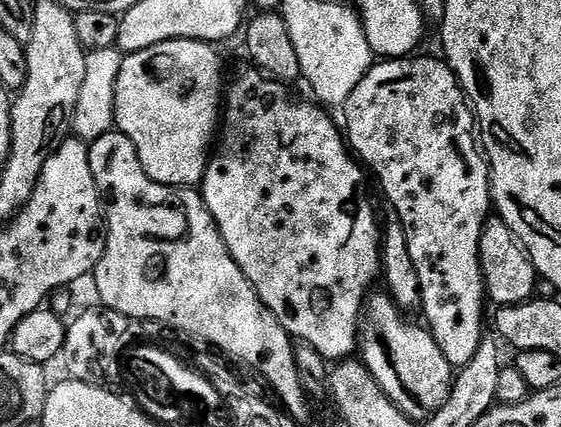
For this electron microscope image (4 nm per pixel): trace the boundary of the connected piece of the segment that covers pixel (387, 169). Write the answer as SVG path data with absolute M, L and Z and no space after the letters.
M408 56L405 58L389 58L379 60L372 65L368 74L363 77L361 84L357 84L355 91L349 96L345 113L347 113L347 130L345 126L345 138L350 149L357 155L358 161L368 171L375 173L383 194L395 205L394 217L399 219L403 225L407 243L409 244L409 256L413 256L413 268L417 268L417 280L421 280L419 289L419 300L421 303L421 314L424 314L426 325L431 331L433 340L437 340L437 348L441 348L441 356L449 360L452 368L462 368L473 360L473 355L485 337L483 330L483 302L485 303L485 287L483 285L483 269L479 259L479 245L483 235L483 227L487 225L487 219L493 210L491 200L491 171L487 159L481 153L480 143L477 141L477 122L473 117L472 107L469 99L455 76L455 71L447 65L442 57L439 58L415 58L419 56Z

